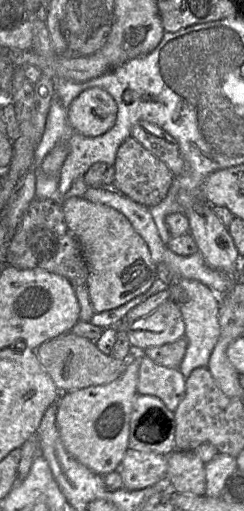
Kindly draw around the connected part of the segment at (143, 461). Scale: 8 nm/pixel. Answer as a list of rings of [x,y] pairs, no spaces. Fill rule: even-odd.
[[[128,448],[118,468],[122,489],[140,490],[155,485],[167,477],[167,468],[166,455]]]

